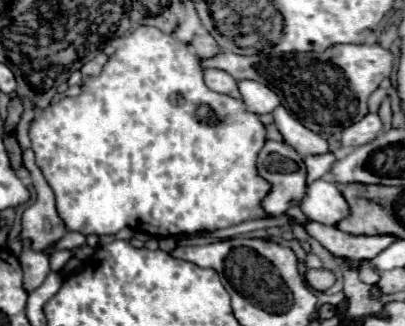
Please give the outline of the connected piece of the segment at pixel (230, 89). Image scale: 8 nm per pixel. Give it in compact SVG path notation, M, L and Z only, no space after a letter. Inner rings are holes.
M206 69L204 81L206 81L206 85L208 85L212 91L240 99L240 91L238 91L236 79L234 79L232 75L228 75L226 71L220 71L220 69Z

